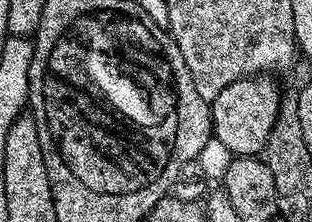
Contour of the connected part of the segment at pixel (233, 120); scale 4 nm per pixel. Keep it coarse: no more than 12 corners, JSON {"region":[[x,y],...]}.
{"region":[[248,76],[210,99],[213,136],[235,156],[267,149],[281,93]]}

